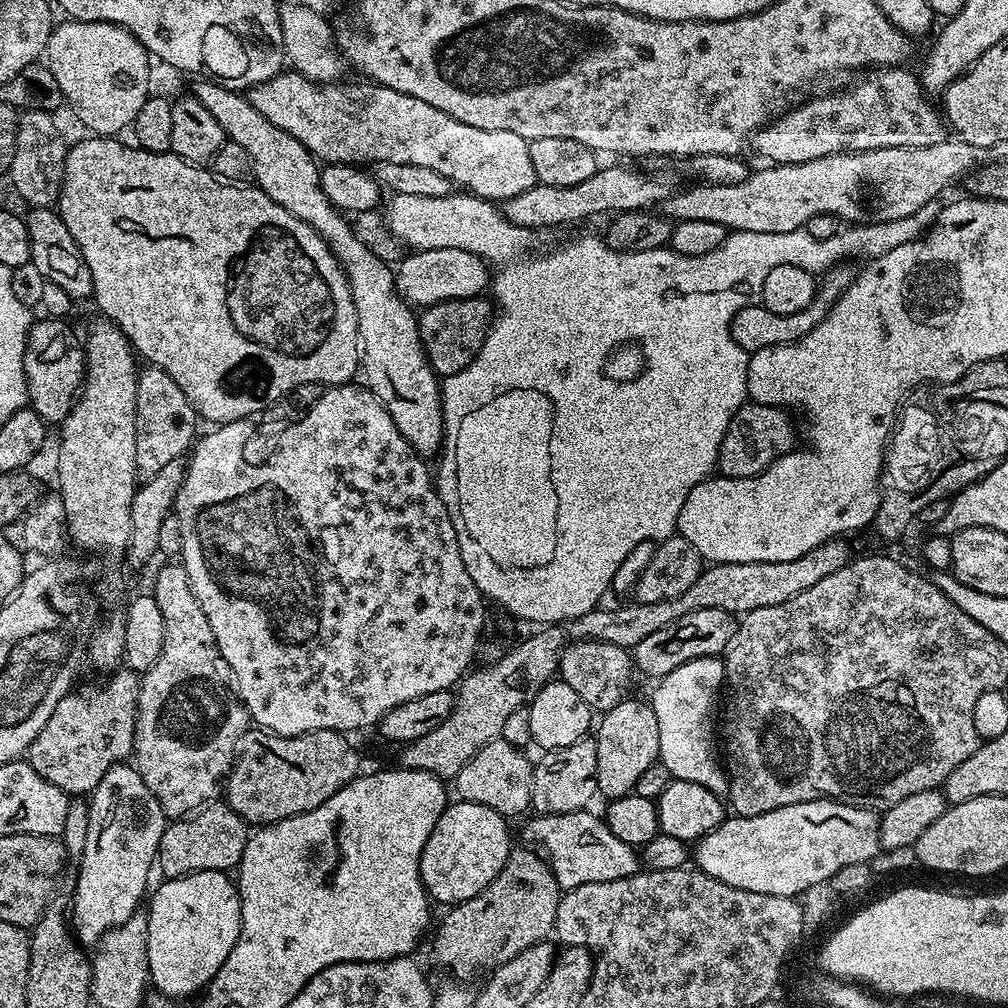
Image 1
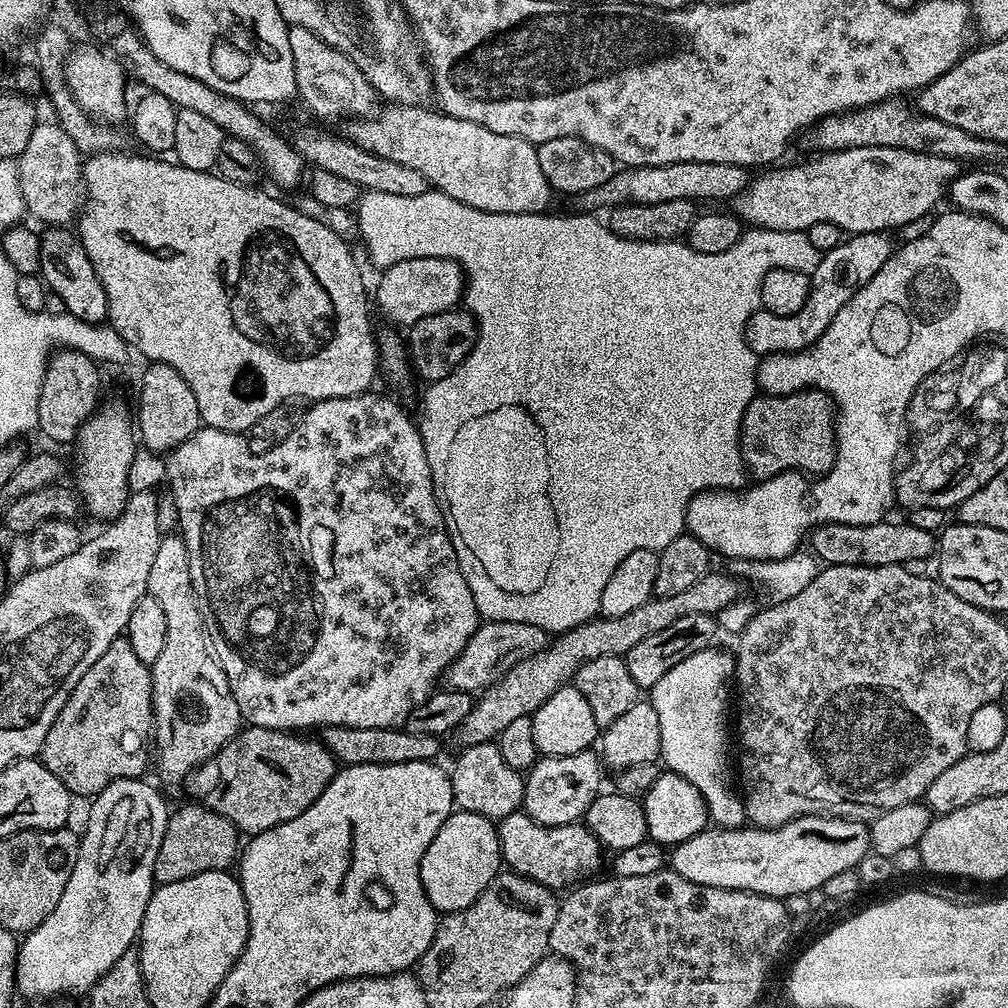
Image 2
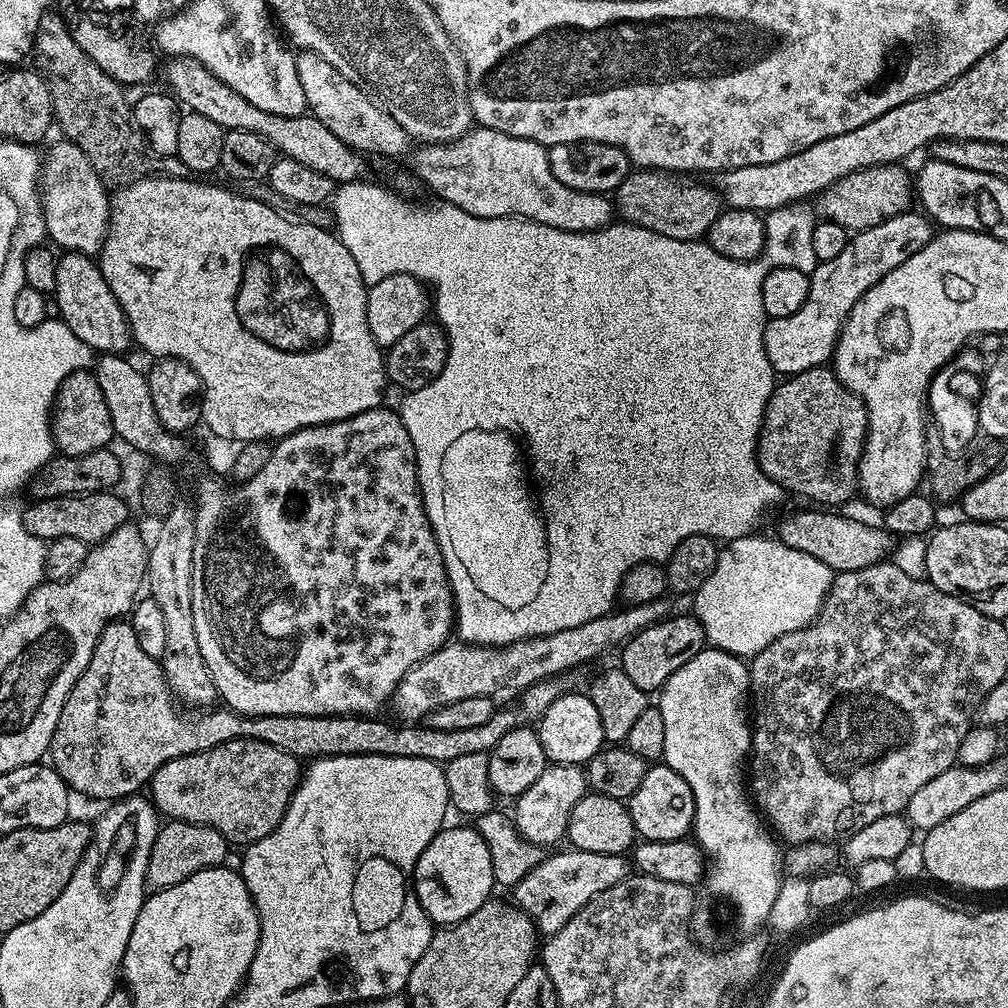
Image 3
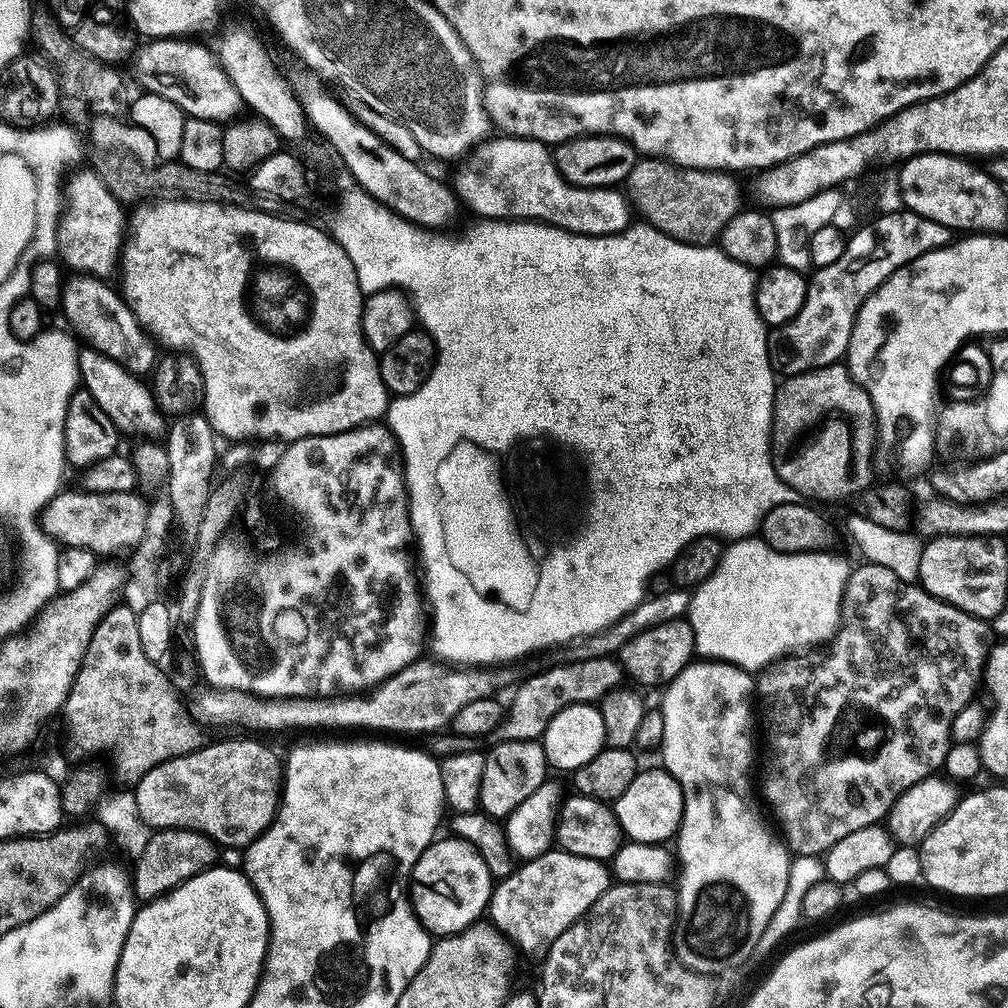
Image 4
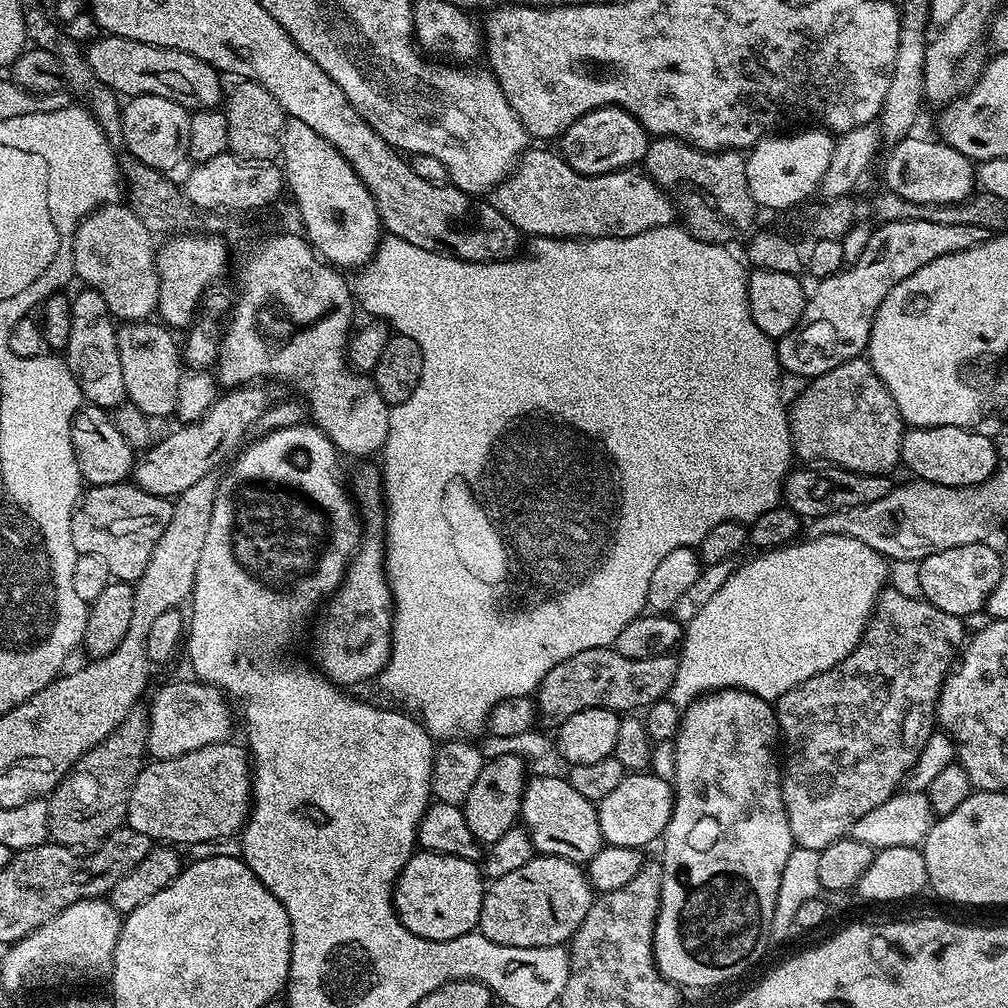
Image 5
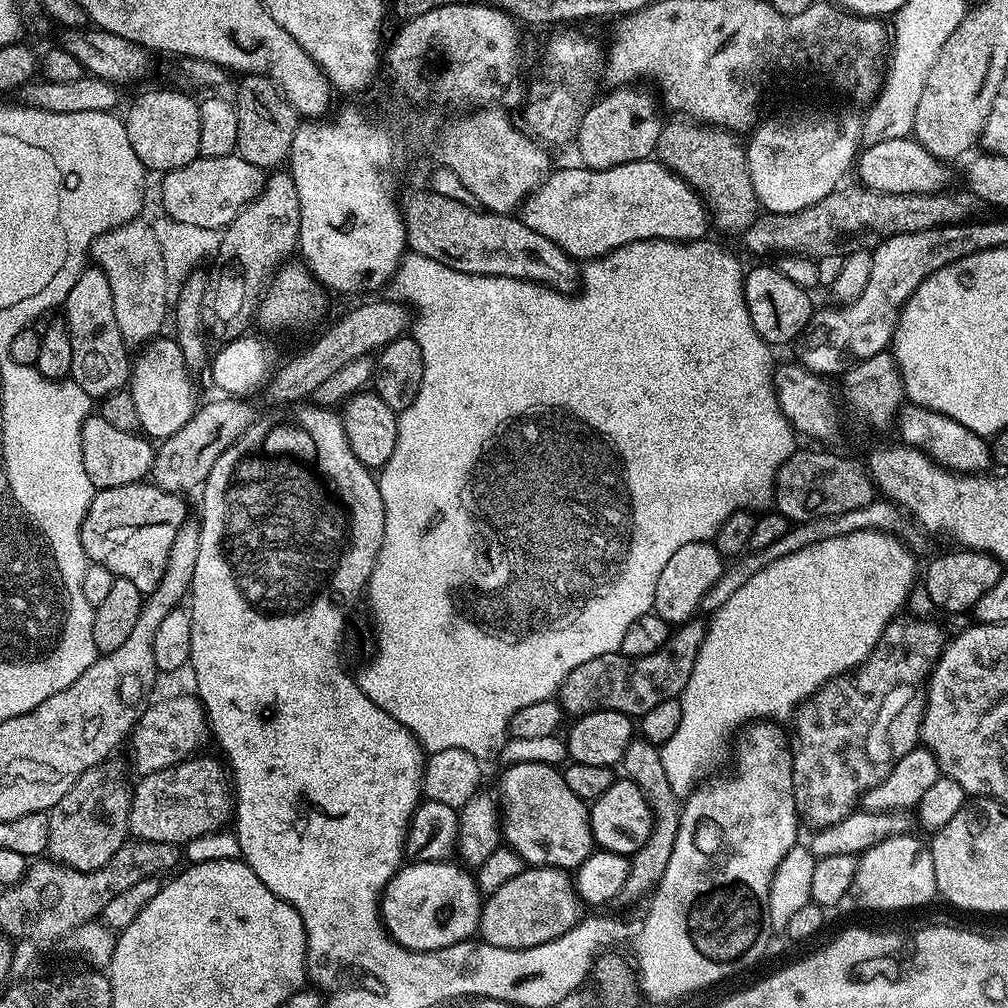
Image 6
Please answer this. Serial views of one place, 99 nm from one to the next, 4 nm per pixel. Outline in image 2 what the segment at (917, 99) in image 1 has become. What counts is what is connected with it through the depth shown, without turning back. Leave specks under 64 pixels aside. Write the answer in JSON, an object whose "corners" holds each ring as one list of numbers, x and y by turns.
{"corners":[[893,98,891,100,881,100,879,104,870,104,867,108,857,108,855,112,845,112,835,116,827,116,825,120,818,121,811,125,812,144,821,153,841,152,844,148,861,148,862,146,886,146,887,148,914,148,917,150,936,150,940,155,967,162,967,160,992,160,999,152,1002,152,1001,145,995,140,983,140,974,134,966,134,966,130,958,130,958,126,944,124,938,118,925,116,919,111,907,108,903,104,903,99]]}

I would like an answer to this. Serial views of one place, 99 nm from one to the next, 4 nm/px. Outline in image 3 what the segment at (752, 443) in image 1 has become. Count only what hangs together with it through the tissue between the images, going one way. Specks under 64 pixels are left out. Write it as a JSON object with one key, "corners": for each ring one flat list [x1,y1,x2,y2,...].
{"corners":[[831,367,811,368,797,376,781,379,762,418,756,457,760,469,785,493,797,492,816,506,840,506,858,492,858,466,868,433,868,411,858,394,844,385]]}

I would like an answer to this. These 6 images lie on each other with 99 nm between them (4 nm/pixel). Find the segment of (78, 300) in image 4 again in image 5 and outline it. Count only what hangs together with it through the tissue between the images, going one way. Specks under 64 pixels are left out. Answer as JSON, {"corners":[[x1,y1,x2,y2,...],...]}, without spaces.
{"corners":[[124,322,116,329,118,342,118,358,122,362,122,382,128,391,127,399,136,404,138,410,149,418,168,416,177,411,176,395,178,394,179,380,182,375,182,348,171,331,163,323,155,322]]}

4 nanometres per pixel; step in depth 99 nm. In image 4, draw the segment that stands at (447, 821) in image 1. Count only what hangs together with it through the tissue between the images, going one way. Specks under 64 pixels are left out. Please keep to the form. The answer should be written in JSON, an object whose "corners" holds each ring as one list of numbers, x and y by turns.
{"corners":[[437,838,418,858,410,877,410,899,416,917,429,934,453,936,477,923,491,902,494,877,472,844,455,838]]}

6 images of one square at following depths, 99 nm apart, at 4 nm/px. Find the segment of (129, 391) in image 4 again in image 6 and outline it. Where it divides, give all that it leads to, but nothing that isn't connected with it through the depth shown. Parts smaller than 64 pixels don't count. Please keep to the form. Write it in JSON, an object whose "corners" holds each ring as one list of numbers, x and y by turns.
{"corners":[[85,267,65,298,62,311,70,334,70,350,74,350,70,379,93,398,103,398,123,389,130,380,130,349,122,342,122,334,118,334,114,294,110,294,110,282,101,268]]}

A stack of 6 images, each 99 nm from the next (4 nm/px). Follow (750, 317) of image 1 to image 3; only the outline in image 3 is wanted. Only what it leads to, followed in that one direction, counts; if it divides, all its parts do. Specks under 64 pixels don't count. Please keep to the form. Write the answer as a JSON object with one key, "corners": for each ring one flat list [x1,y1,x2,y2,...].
{"corners":[[916,210,899,212,878,226,855,233,840,254,829,261,817,263,811,269,808,278,810,290,802,307,786,318,771,318,764,325,762,342,773,370,787,378,827,365,836,351,840,331,854,302,858,302,858,298,862,298,874,282,890,274,894,266,902,266,910,254,918,254,918,250,922,250,933,235,934,224,927,215]]}

